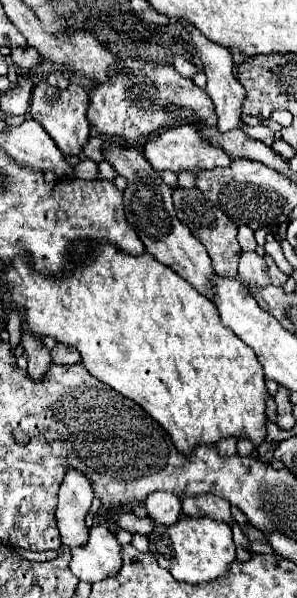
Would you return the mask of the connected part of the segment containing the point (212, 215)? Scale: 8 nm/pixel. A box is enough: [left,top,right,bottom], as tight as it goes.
[173,187,241,277]

